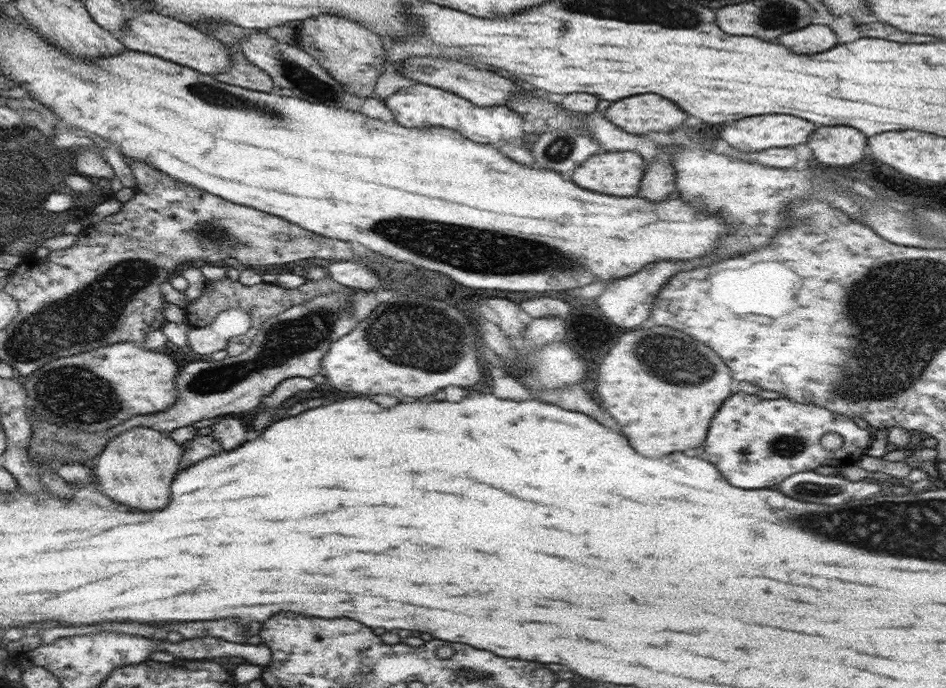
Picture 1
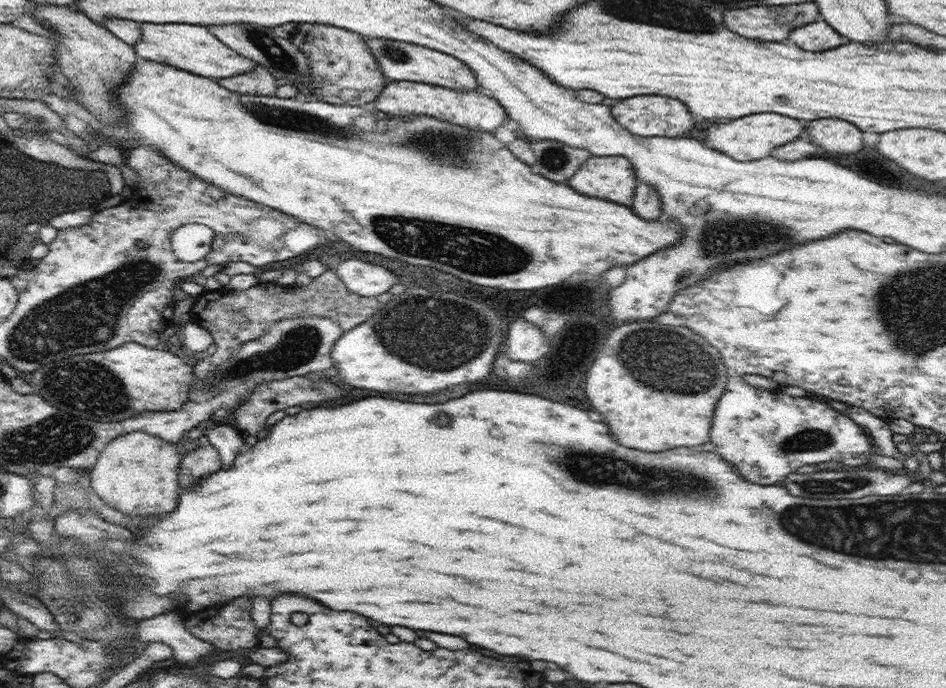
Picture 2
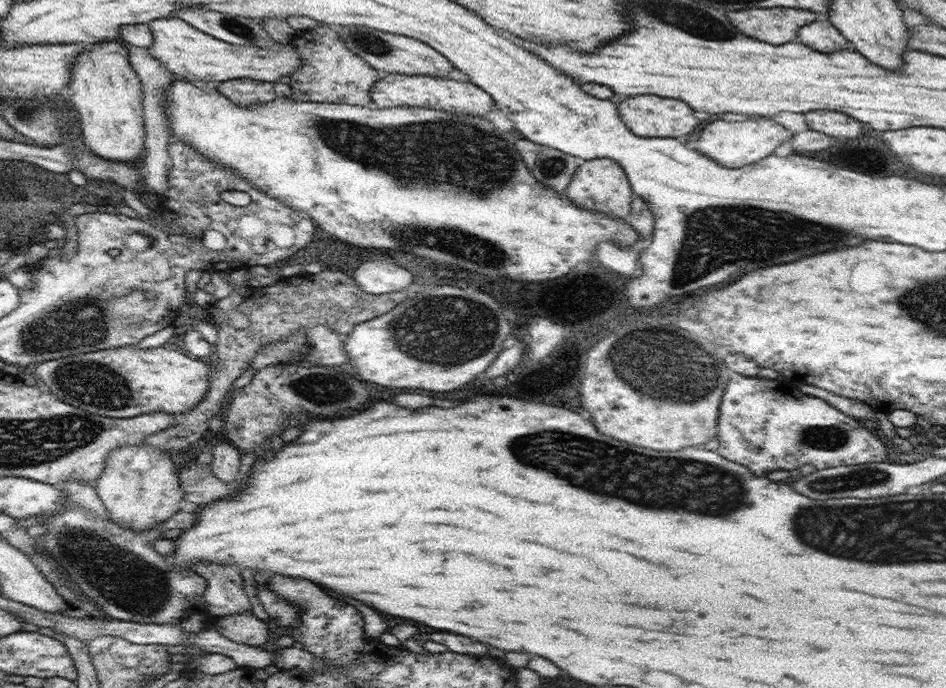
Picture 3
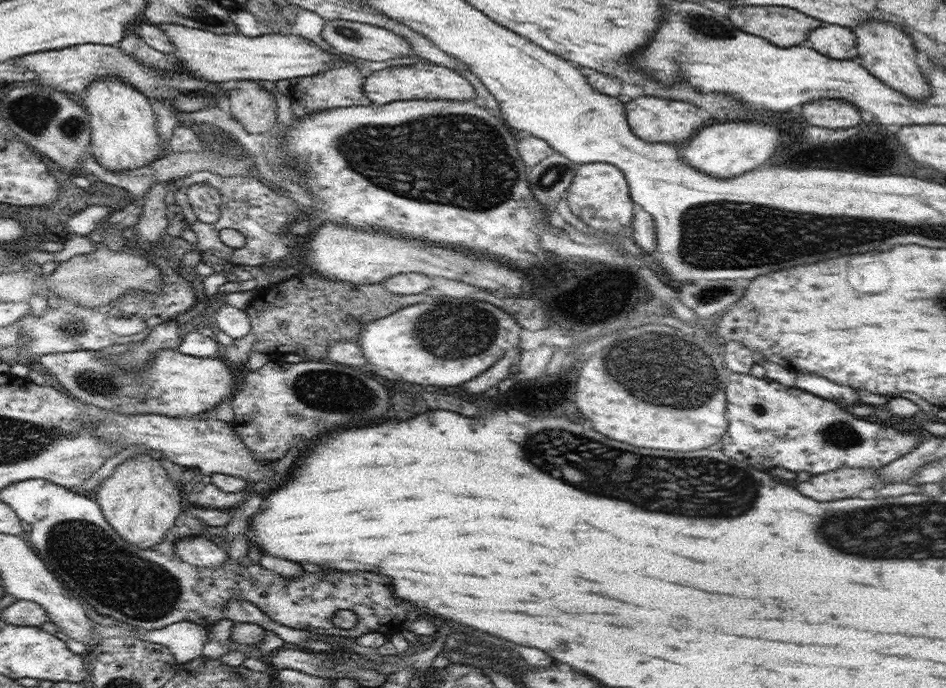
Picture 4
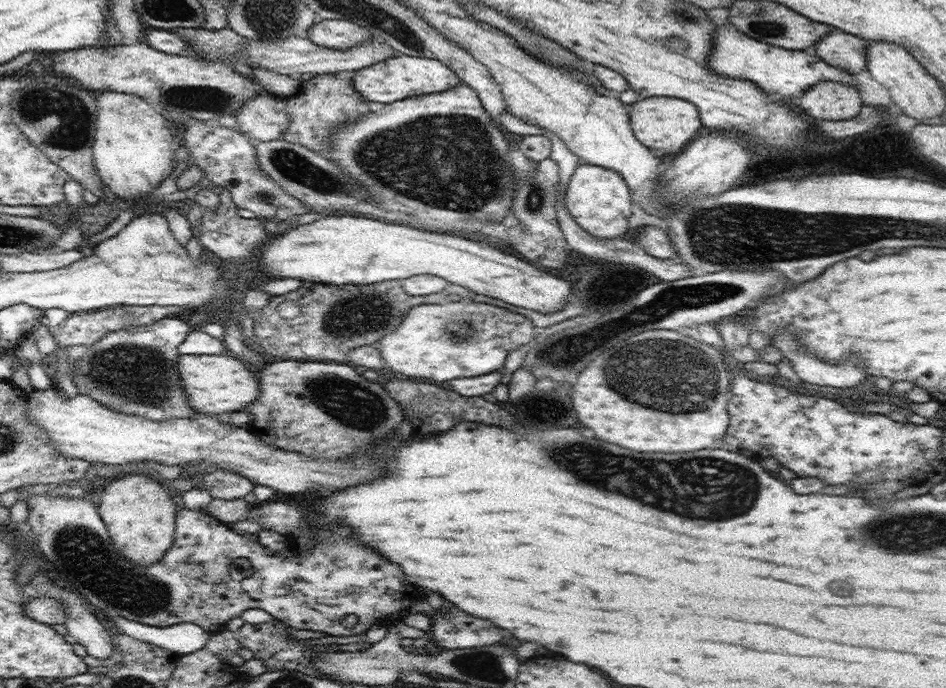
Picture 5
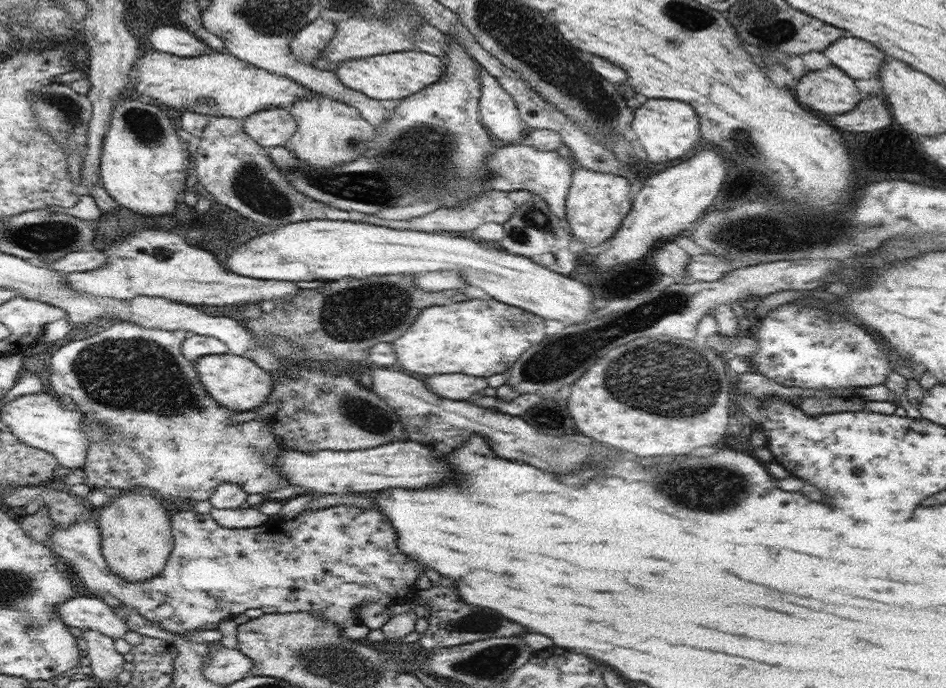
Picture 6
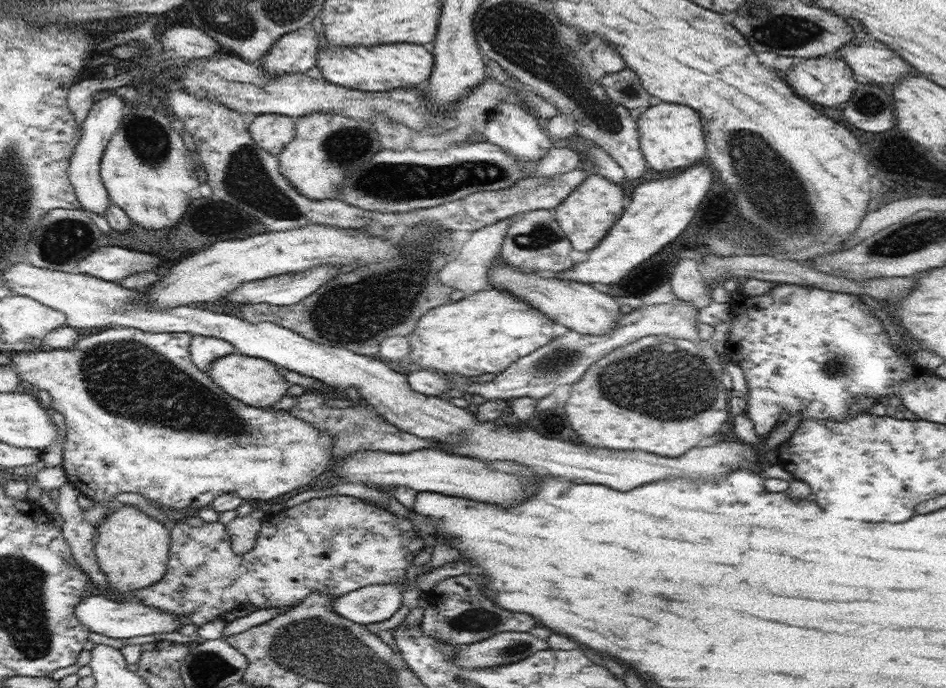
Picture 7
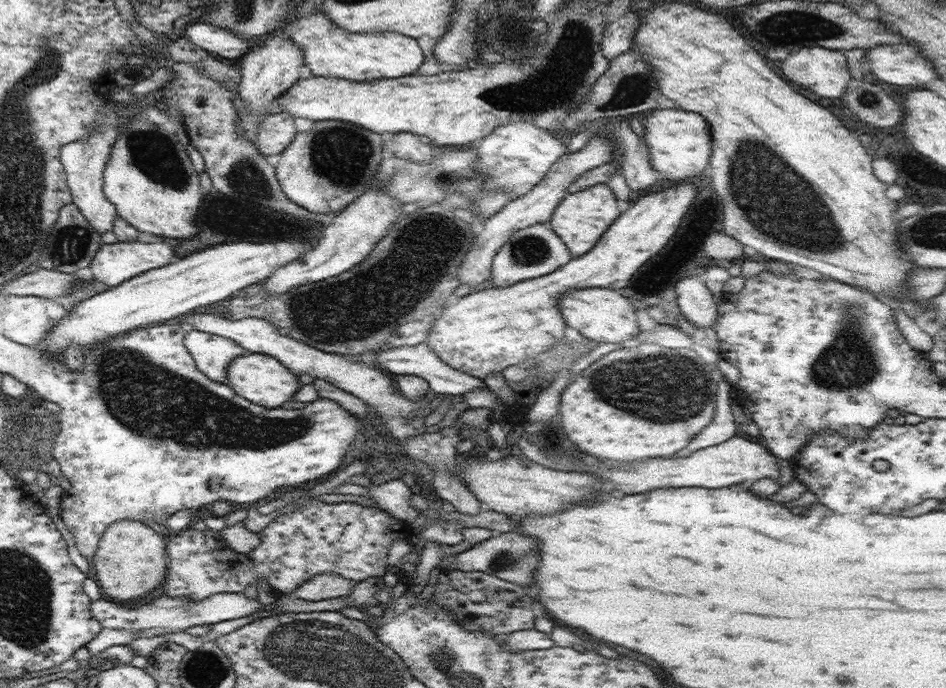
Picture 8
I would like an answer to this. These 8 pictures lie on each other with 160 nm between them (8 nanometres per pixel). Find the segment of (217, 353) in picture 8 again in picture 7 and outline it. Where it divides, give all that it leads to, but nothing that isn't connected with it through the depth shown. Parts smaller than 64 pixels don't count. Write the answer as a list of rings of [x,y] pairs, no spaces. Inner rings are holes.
[[[192,335],[189,343],[192,363],[204,372],[208,372],[215,360],[234,352],[237,351],[231,342],[211,336]]]

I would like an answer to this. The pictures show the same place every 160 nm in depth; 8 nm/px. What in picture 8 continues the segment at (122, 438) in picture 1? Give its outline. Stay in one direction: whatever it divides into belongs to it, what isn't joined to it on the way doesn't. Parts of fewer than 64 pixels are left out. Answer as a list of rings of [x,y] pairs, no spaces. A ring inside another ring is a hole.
[[[124,519],[109,524],[97,544],[92,564],[102,595],[126,604],[161,589],[168,574],[166,552],[164,537],[142,521]]]

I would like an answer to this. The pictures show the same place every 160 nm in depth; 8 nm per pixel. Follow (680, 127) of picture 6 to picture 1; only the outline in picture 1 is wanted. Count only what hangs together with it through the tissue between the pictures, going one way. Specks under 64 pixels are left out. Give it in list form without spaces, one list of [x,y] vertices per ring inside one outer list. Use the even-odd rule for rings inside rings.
[[[636,94],[612,102],[606,110],[606,118],[630,134],[642,135],[678,128],[686,120],[686,112],[658,94]]]

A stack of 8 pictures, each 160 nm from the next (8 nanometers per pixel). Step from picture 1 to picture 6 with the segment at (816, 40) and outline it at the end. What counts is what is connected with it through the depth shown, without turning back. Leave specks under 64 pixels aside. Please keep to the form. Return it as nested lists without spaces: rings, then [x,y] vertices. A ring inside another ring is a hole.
[[[854,36],[836,40],[821,53],[848,77],[856,80],[880,79],[879,72],[887,58],[876,46]]]

